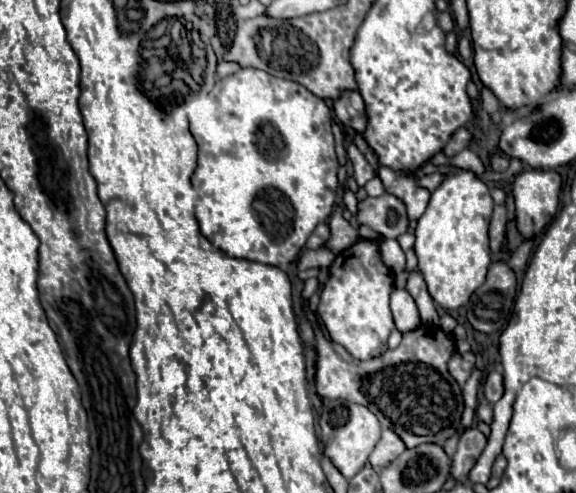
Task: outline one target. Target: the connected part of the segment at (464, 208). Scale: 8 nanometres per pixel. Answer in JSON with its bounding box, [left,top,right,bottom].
[414,165,494,311]

